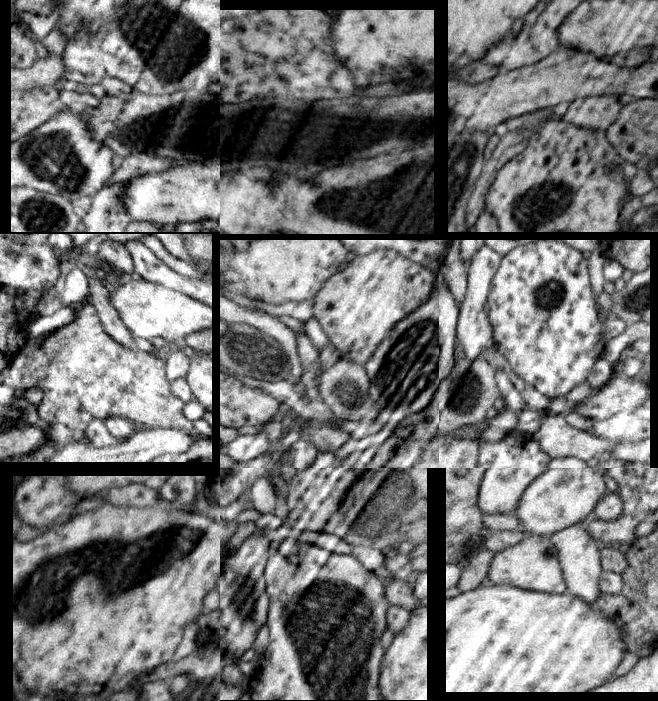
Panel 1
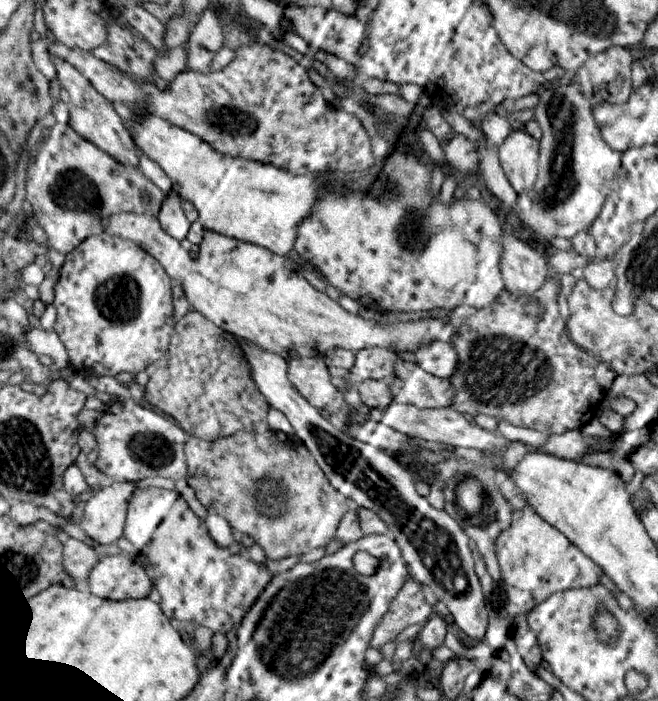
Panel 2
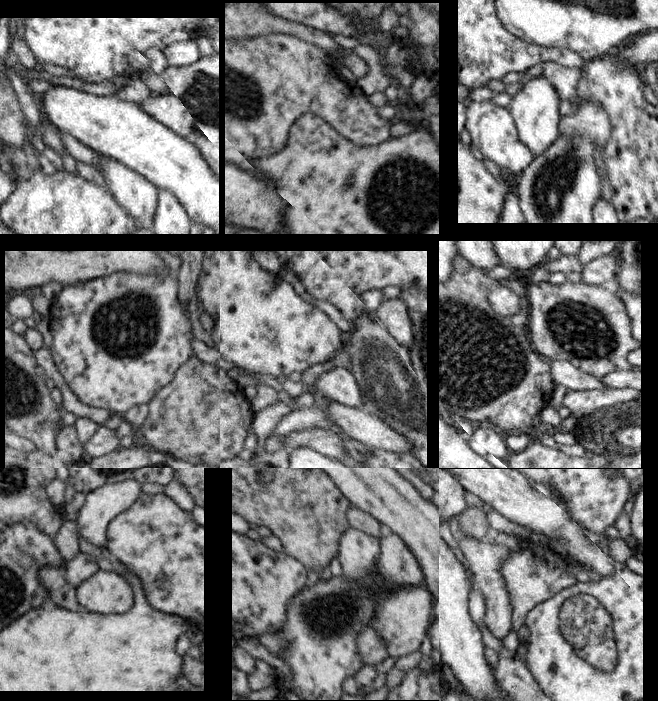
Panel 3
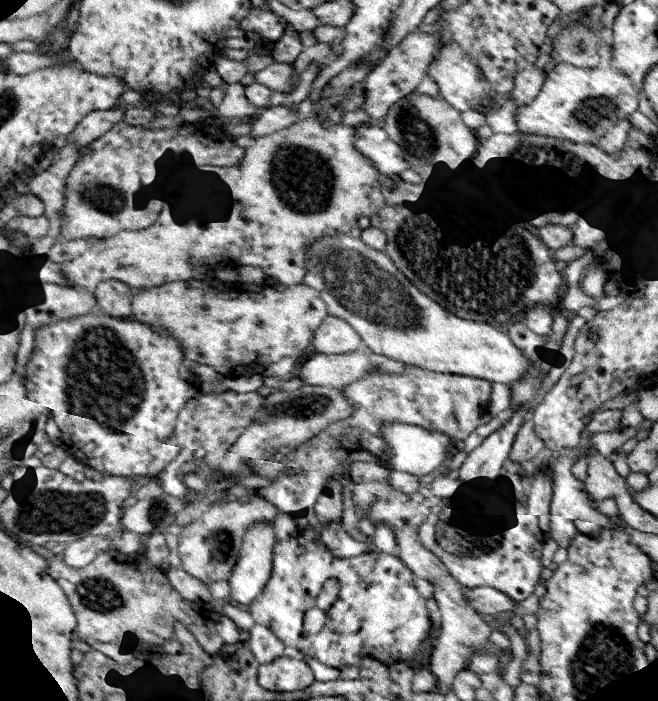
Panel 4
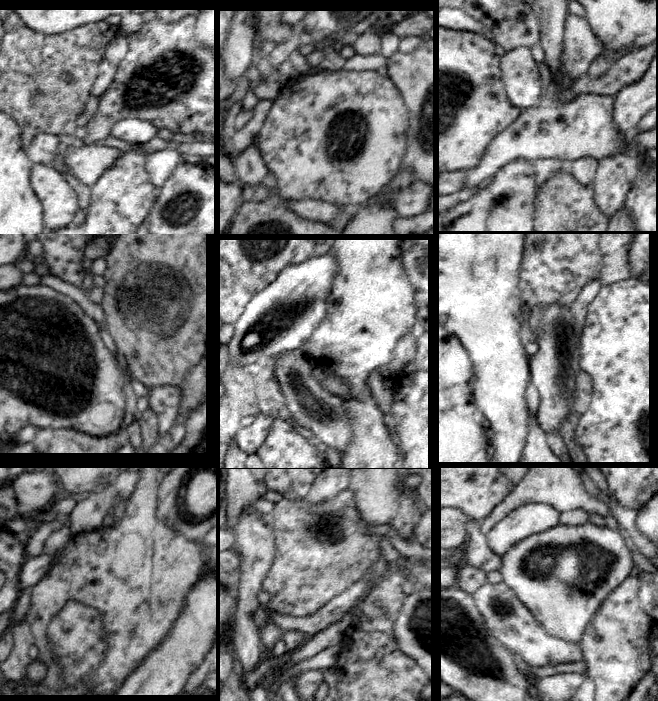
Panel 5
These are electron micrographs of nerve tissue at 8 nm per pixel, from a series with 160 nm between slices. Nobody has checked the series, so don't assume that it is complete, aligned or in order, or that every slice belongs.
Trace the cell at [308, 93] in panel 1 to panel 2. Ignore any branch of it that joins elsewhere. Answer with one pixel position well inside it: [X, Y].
[450, 42]

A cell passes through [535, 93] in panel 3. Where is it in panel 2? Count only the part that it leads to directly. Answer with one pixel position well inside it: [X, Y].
[518, 156]

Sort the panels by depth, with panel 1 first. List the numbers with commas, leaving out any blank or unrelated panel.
1, 5, 2, 3, 4

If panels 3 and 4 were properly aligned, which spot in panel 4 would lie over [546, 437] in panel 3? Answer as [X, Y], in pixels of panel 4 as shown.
[592, 305]

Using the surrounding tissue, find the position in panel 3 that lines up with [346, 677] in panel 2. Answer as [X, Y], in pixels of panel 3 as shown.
[361, 688]

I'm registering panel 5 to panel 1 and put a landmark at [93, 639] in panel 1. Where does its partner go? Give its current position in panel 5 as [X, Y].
[81, 635]

